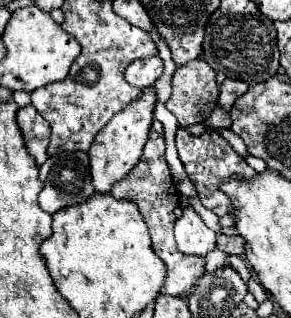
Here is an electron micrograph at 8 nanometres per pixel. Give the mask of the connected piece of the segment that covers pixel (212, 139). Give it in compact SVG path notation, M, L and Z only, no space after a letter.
M177 129L177 151L179 151L179 159L183 161L185 165L185 171L191 179L191 183L195 185L197 193L199 193L199 199L201 203L211 209L215 215L223 217L227 213L233 211L233 205L231 205L231 199L229 195L225 195L221 191L221 185L227 183L231 177L237 177L241 181L251 181L257 171L251 169L243 157L239 157L231 145L217 133L217 131L209 131L209 133L203 133L201 137L191 137L187 133L187 129Z

